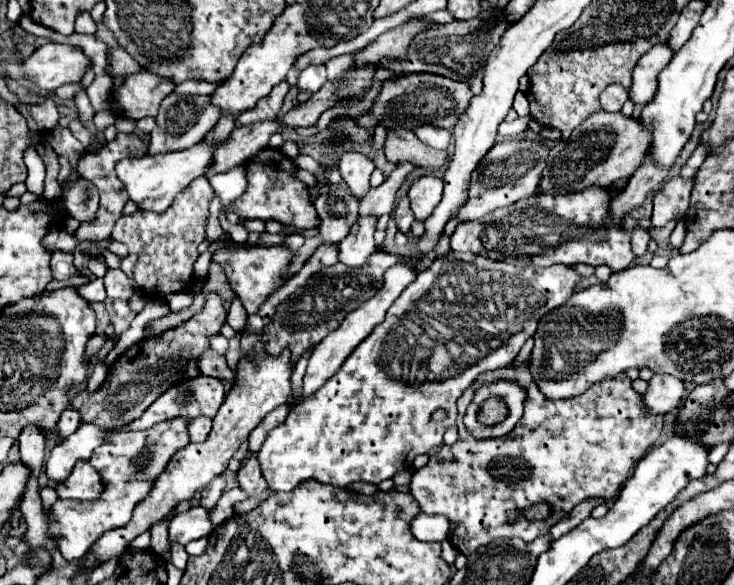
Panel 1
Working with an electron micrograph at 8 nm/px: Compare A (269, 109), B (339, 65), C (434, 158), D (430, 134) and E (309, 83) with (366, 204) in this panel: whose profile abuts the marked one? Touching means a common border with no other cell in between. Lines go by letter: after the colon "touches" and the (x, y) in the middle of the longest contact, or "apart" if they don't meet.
A: apart
B: apart
C: touches (407, 161)
D: apart
E: apart

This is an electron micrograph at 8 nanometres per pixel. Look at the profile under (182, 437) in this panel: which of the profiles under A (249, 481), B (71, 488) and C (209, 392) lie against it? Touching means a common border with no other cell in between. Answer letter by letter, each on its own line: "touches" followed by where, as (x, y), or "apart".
A: apart
B: touches (88, 500)
C: touches (154, 424)

